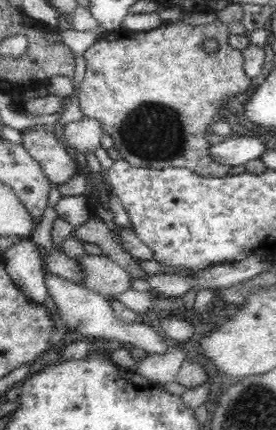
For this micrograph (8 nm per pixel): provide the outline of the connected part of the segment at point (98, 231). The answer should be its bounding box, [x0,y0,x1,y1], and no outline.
[74,215,146,279]

